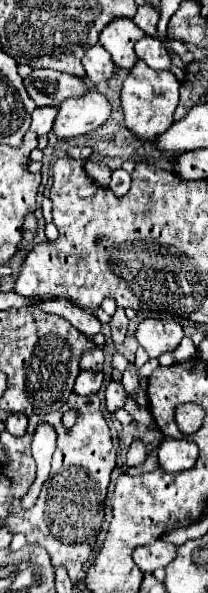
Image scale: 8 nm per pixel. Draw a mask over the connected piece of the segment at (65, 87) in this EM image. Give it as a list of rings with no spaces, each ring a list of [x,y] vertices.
[[[33,70],[25,80],[25,90],[37,106],[59,106],[71,96],[83,96],[89,88],[83,78],[57,70]]]

